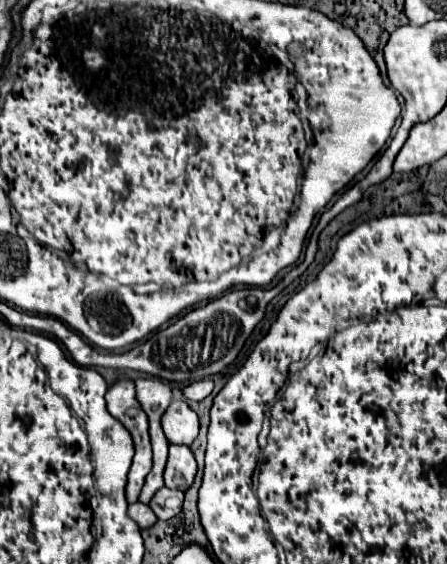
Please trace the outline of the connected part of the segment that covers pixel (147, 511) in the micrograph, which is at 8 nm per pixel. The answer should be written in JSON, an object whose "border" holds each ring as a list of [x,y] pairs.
{"border":[[[141,501],[129,505],[129,517],[131,517],[133,521],[137,521],[137,525],[139,525],[141,529],[147,529],[147,527],[151,527],[151,525],[157,521],[157,515],[153,513],[153,509],[151,509],[149,505],[141,503]]]}

